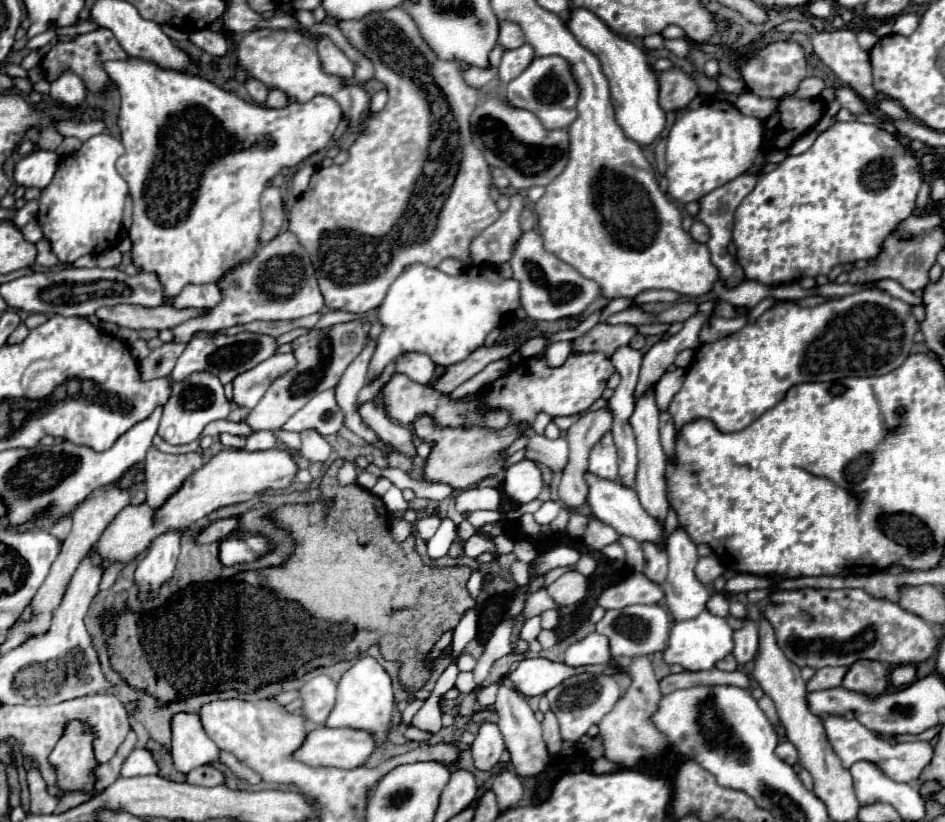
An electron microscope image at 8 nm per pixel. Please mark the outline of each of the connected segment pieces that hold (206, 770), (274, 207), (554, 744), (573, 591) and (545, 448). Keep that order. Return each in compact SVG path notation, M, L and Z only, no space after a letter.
M203 765L203 767L193 769L187 775L187 781L191 785L199 785L199 787L217 787L217 785L225 785L227 777L215 765Z
M269 185L261 195L261 209L263 209L263 231L261 241L269 241L277 237L285 223L285 211L283 211L283 195L281 189L275 185Z
M551 711L545 713L545 719L543 719L543 739L547 743L547 749L549 753L559 753L561 749L561 735L559 735L559 725L557 725L557 719Z
M567 571L563 573L555 583L547 587L549 595L555 597L557 603L569 605L575 601L581 601L587 593L587 579L579 571Z
M527 429L525 437L529 437L527 459L543 463L553 473L563 473L563 469L569 461L569 445L567 445L565 437L559 437L559 439L551 441L543 435L537 435L533 429Z

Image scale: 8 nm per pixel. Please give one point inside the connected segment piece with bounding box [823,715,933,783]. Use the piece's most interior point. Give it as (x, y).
(904, 762)

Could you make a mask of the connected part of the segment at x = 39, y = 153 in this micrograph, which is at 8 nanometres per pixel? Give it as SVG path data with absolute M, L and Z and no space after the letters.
M37 149L17 163L14 168L14 181L23 187L45 189L53 181L59 163L60 157L55 151Z

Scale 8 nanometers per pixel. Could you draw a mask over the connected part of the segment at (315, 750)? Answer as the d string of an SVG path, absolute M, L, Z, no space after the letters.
M317 727L307 733L293 759L309 767L353 769L361 767L373 749L373 737L365 731Z

